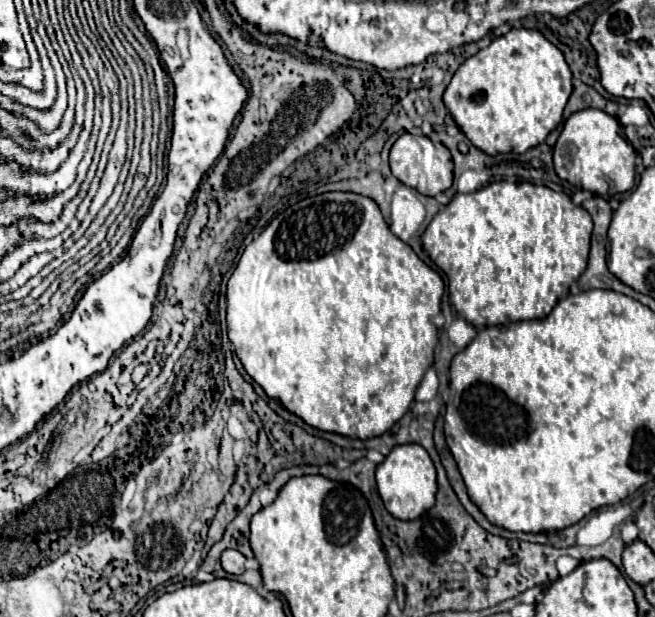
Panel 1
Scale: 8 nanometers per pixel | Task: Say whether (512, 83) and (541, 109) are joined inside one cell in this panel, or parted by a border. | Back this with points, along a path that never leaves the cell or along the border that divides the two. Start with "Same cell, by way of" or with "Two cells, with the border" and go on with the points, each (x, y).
Same cell, by way of (538, 97)

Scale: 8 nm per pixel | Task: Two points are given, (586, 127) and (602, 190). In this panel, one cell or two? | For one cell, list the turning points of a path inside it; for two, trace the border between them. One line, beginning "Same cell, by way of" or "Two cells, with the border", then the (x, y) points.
Same cell, by way of (591, 158), (586, 171)

